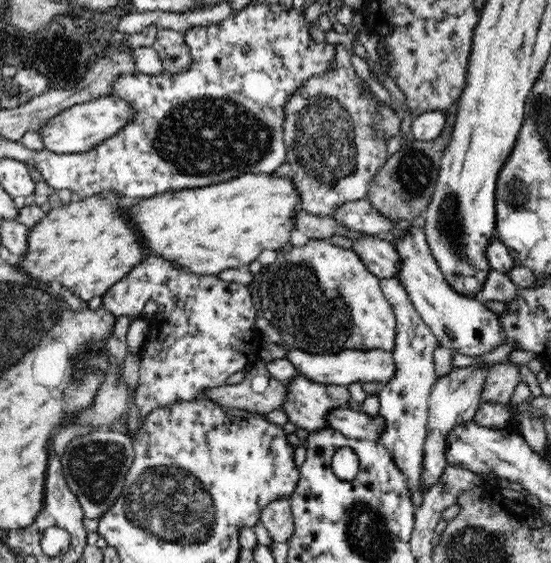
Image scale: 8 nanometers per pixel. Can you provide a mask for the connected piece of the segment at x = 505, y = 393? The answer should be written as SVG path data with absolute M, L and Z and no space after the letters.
M511 362L493 365L489 369L483 390L481 390L481 403L508 404L513 391L521 381L517 365Z

